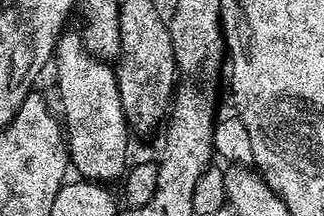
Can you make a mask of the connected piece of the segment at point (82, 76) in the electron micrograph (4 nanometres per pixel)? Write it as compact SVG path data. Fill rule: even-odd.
M68 30L63 31L55 43L52 68L58 71L58 100L62 103L60 120L68 137L68 160L73 171L75 168L81 179L99 184L109 185L110 180L121 181L128 171L126 151L130 148L131 133L124 118L124 110L120 106L120 90L115 69L107 61L91 54L77 31Z

